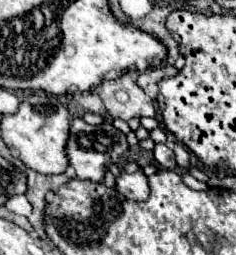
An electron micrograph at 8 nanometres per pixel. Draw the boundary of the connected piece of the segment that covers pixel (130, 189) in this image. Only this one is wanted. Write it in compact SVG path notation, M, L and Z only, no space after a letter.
M138 169L136 173L122 173L116 179L116 187L118 193L122 193L124 197L132 199L132 201L146 201L150 195L150 187L148 187L148 177L144 175L142 169Z

